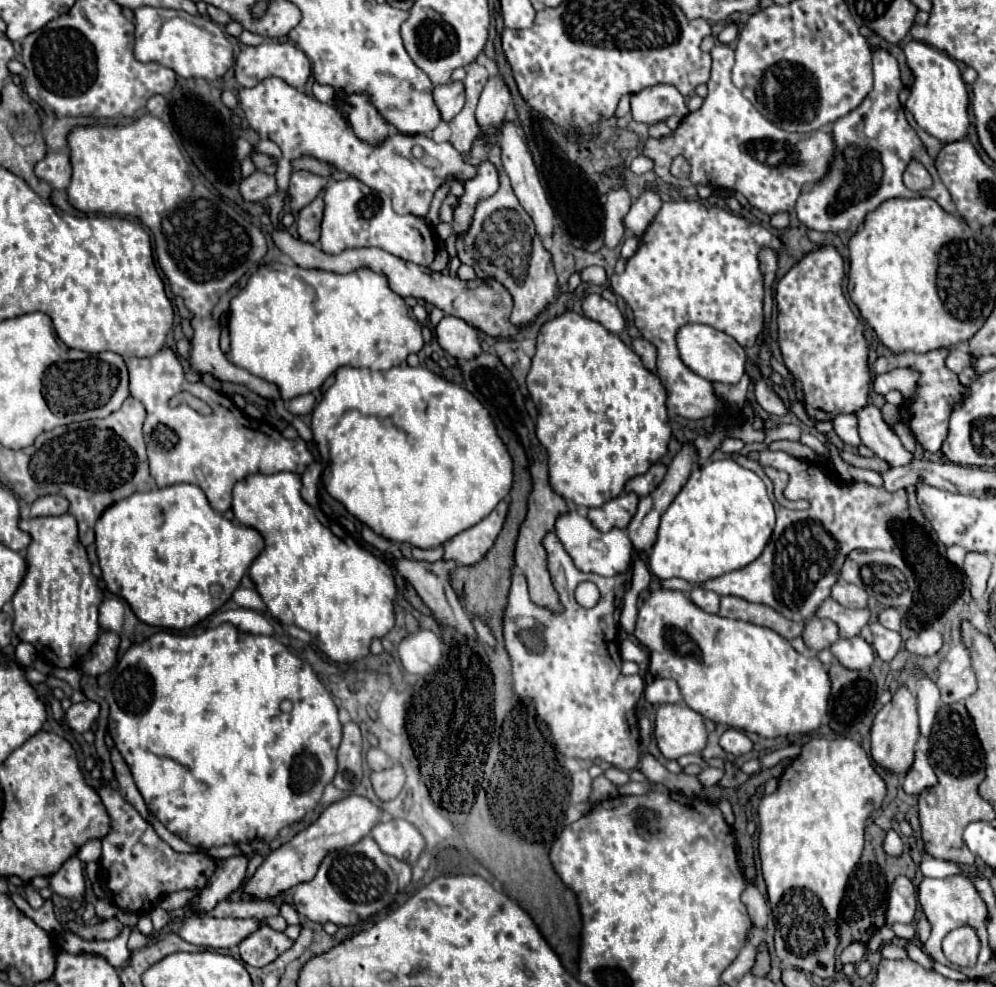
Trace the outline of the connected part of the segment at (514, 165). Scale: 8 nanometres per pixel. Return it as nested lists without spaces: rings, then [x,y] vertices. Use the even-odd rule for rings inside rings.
[[[503,120],[501,128],[499,128],[499,148],[501,148],[501,162],[503,162],[503,170],[507,172],[507,176],[511,178],[511,186],[521,202],[521,206],[529,212],[529,216],[533,218],[537,232],[543,240],[547,240],[553,234],[553,208],[545,196],[545,190],[539,182],[537,176],[537,168],[533,164],[533,158],[529,154],[527,142],[523,140],[523,136],[519,134],[519,124],[515,120]]]

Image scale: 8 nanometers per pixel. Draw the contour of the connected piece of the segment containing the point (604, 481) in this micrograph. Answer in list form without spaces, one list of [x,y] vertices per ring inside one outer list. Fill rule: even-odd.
[[[565,310],[541,326],[527,388],[539,407],[537,438],[549,454],[551,488],[577,506],[593,508],[619,496],[629,478],[645,474],[667,454],[671,426],[659,374],[647,370],[637,352],[623,344],[619,336],[583,314]]]

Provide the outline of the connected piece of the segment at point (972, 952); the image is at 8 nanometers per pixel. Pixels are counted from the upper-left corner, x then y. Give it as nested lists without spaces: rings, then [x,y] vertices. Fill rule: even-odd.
[[[955,928],[943,940],[943,952],[951,962],[965,962],[965,966],[973,966],[979,954],[979,940],[973,928]]]

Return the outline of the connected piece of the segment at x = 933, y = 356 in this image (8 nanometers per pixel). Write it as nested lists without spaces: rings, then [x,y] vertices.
[[[947,348],[941,350],[933,350],[927,354],[915,354],[915,352],[891,352],[885,356],[879,356],[873,362],[873,374],[885,374],[891,372],[895,368],[911,368],[915,372],[919,372],[919,380],[917,380],[917,388],[913,392],[911,400],[905,400],[899,406],[899,420],[905,422],[915,440],[921,444],[921,448],[925,452],[939,452],[941,444],[947,436],[947,426],[949,426],[949,412],[953,410],[955,404],[959,404],[965,396],[967,396],[967,388],[959,382],[959,376],[947,368],[945,358],[949,356]]]

